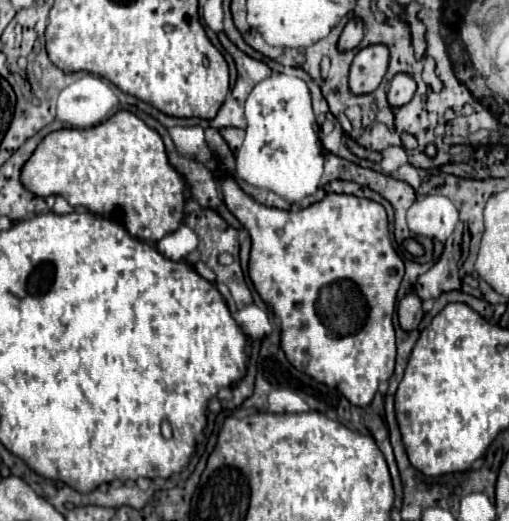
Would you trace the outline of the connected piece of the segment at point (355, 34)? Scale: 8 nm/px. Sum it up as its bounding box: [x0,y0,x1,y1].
[338,17,364,51]

